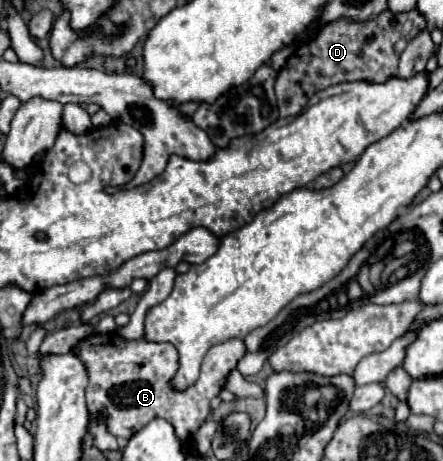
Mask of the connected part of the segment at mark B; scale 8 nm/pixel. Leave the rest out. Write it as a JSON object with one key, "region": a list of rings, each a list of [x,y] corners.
{"region":[[[114,332],[90,334],[72,348],[72,354],[84,362],[90,376],[90,384],[86,388],[90,420],[102,418],[110,434],[132,438],[152,418],[164,418],[176,428],[178,438],[188,440],[206,422],[210,414],[210,400],[220,394],[226,376],[244,356],[244,342],[240,338],[232,338],[212,346],[202,362],[200,378],[186,390],[176,390],[164,382],[164,378],[172,378],[178,370],[178,352],[168,342],[148,342],[146,338],[126,340]]]}

